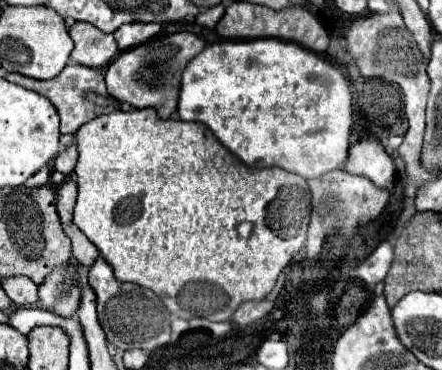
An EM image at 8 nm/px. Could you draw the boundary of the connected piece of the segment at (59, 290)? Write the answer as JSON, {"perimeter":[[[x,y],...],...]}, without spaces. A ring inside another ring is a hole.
{"perimeter":[[[68,265],[66,269],[56,269],[46,277],[46,281],[38,287],[40,301],[44,309],[70,317],[76,313],[80,301],[80,287],[76,283],[76,267]]]}

